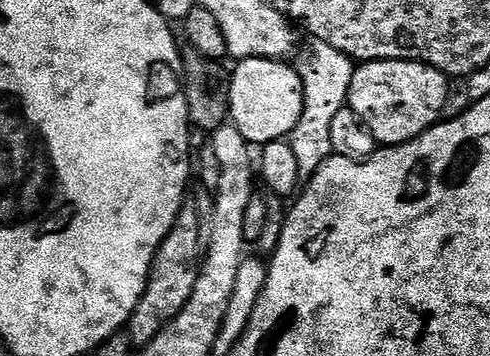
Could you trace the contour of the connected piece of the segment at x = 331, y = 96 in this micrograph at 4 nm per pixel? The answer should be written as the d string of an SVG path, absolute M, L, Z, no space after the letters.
M317 40L311 43L306 55L296 62L296 69L303 82L303 111L288 137L292 152L296 152L296 164L300 164L300 176L303 180L309 180L318 171L320 164L324 164L324 160L334 154L332 120L336 112L347 109L352 76L356 69L355 59L332 48L332 44Z

